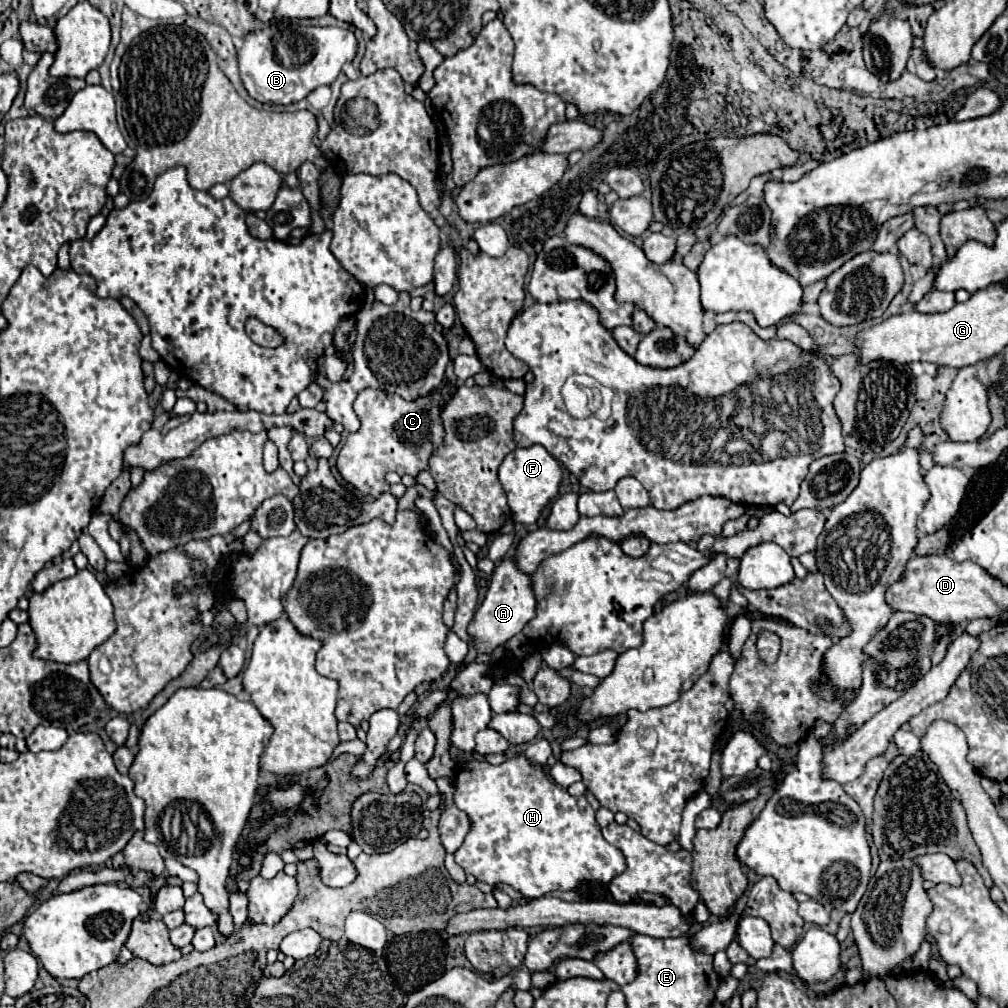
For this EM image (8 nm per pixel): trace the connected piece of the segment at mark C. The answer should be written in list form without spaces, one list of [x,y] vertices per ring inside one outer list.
[[[447,384],[423,398],[405,400],[397,394],[387,394],[385,390],[367,388],[359,392],[355,400],[355,414],[361,420],[361,428],[347,436],[345,446],[337,456],[337,470],[343,480],[347,480],[361,494],[379,498],[389,490],[385,474],[389,470],[397,474],[417,476],[421,470],[429,470],[431,454],[443,446],[443,406],[455,392],[455,384]]]

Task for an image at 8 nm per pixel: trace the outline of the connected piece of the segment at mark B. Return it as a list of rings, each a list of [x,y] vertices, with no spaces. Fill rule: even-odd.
[[[275,20],[267,28],[247,34],[237,54],[239,54],[241,80],[251,98],[263,104],[293,104],[303,100],[315,88],[331,84],[339,76],[343,64],[353,60],[355,52],[357,52],[357,38],[347,28],[333,28],[333,26],[317,28],[317,26],[297,24],[295,20]]]

